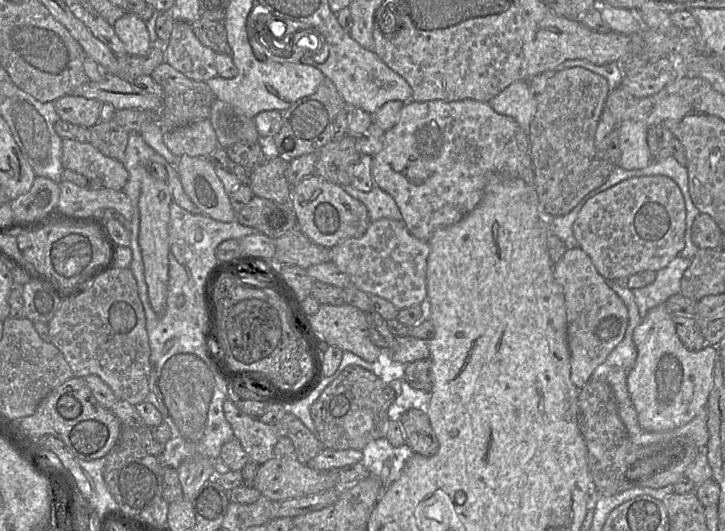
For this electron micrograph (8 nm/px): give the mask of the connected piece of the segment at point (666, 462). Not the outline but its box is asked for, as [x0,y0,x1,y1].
[578,379,699,496]

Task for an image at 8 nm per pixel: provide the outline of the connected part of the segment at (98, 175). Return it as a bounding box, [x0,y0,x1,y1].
[61,139,128,191]

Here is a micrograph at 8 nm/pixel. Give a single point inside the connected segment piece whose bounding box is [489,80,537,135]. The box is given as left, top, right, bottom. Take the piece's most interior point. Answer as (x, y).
(517, 100)

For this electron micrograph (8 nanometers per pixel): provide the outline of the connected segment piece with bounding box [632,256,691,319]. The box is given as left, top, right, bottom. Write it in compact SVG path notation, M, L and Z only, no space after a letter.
M676 256L666 267L656 272L653 283L633 289L639 316L643 319L648 311L680 293L680 280L690 265L690 260Z

